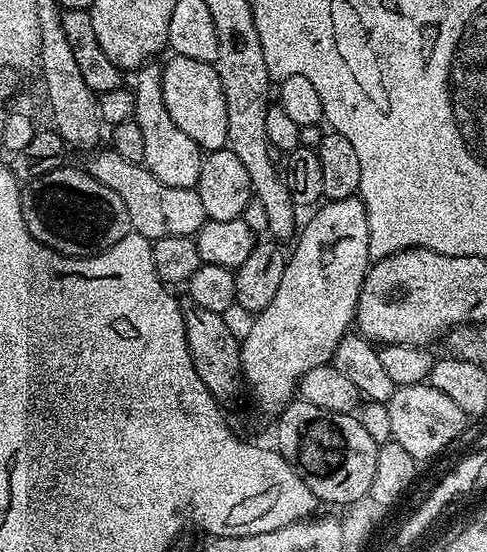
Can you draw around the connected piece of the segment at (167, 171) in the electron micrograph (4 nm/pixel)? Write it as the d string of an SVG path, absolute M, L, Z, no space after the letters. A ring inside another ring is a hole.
M149 64L141 66L135 71L136 86L131 87L134 96L134 116L132 121L138 124L138 129L142 131L146 156L142 165L148 169L162 184L170 184L170 188L186 188L187 190L195 187L200 169L204 163L202 151L174 120L170 120L170 112L166 112L166 100L162 100L162 69L159 65Z

